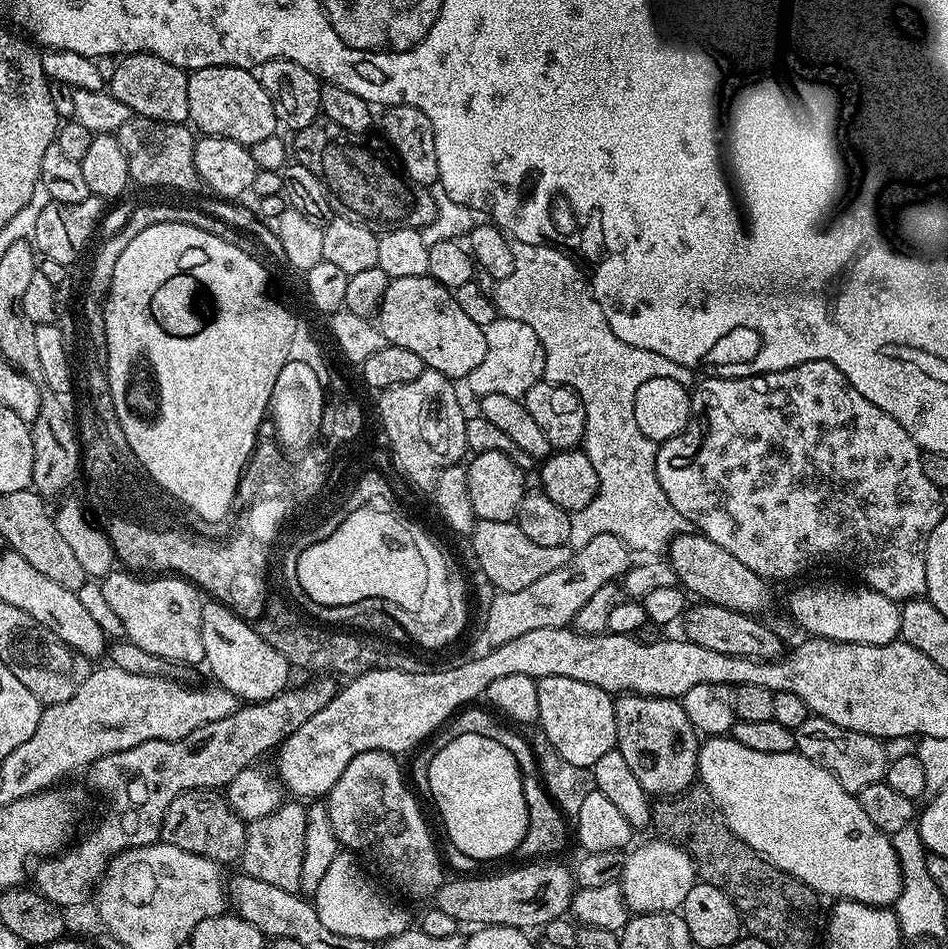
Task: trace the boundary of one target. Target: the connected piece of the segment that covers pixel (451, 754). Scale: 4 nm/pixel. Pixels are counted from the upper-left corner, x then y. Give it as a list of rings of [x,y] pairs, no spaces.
[[[472,733],[449,739],[448,744],[437,747],[429,770],[430,800],[440,811],[444,832],[448,835],[451,847],[466,854],[473,862],[480,860],[500,860],[519,849],[528,829],[528,803],[524,797],[526,785],[514,754],[499,745],[492,738]]]

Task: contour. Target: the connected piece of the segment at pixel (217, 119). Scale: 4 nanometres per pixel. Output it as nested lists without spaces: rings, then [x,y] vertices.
[[[197,68],[188,77],[188,93],[188,120],[197,129],[200,127],[203,135],[221,136],[249,146],[262,142],[262,138],[277,135],[278,121],[270,97],[247,68]]]

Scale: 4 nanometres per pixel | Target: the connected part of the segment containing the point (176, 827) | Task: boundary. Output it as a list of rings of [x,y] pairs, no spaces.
[[[190,788],[174,798],[174,802],[170,802],[164,815],[162,836],[167,843],[178,846],[178,850],[209,856],[217,864],[227,866],[231,860],[239,861],[243,857],[248,829],[246,821],[231,809],[219,791]]]

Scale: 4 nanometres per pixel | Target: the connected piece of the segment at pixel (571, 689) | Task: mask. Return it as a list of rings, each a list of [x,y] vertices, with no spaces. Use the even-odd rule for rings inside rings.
[[[551,676],[536,681],[538,690],[539,731],[549,739],[566,762],[591,769],[602,754],[617,747],[615,706],[609,693],[598,686],[578,682],[574,678]]]

